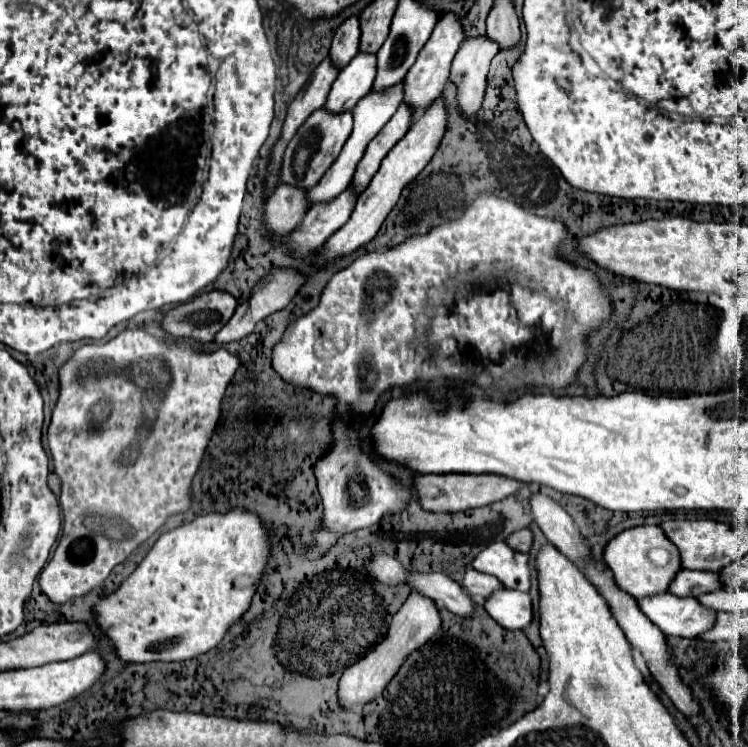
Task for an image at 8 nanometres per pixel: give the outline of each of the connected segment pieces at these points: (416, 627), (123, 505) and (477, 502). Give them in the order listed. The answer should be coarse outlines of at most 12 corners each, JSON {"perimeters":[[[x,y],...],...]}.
{"perimeters":[[[411,592],[375,652],[343,672],[339,706],[375,700],[407,654],[443,626],[439,606]],[[143,328],[59,368],[53,604],[171,516],[241,368]],[[425,474],[421,506],[459,512],[513,496],[527,482],[499,474]]]}

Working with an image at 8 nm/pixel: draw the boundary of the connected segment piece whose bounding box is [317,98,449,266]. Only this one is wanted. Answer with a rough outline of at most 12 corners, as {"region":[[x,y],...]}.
{"region":[[437,98],[383,158],[317,266],[367,244],[447,132]]}

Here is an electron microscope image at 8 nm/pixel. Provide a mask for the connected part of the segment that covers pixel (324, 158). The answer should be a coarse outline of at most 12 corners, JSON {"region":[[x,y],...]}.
{"region":[[311,112],[285,148],[283,182],[313,188],[339,156],[353,114]]}

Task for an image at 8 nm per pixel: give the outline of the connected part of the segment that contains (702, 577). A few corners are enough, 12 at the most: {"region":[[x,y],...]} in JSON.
{"region":[[683,570],[669,592],[693,596],[721,590],[719,574]]}

